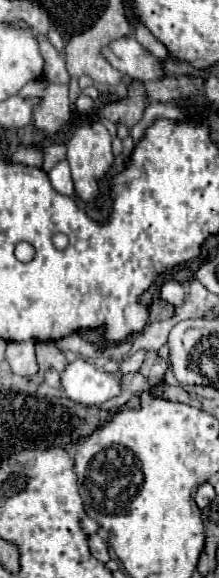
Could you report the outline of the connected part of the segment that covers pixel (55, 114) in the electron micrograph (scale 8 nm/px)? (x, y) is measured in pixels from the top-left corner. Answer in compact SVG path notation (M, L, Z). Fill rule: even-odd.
M32 80L28 82L20 92L24 98L38 98L38 106L34 108L34 126L44 130L48 136L56 134L60 126L64 126L72 118L72 108L70 108L70 98L68 98L68 86L66 84L46 84L44 80Z

